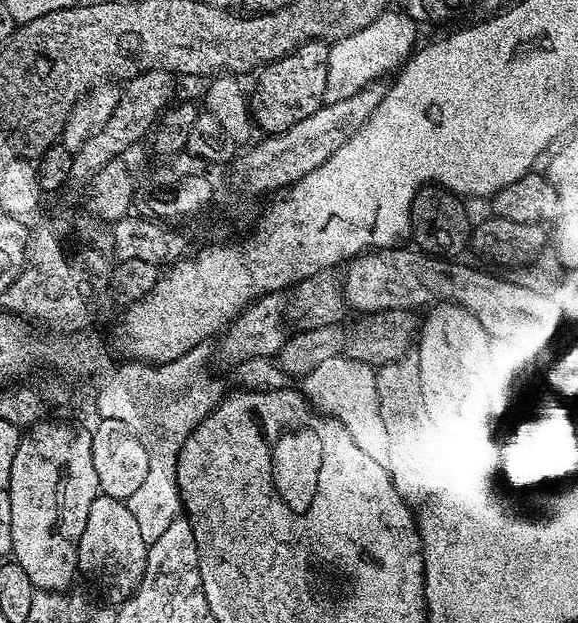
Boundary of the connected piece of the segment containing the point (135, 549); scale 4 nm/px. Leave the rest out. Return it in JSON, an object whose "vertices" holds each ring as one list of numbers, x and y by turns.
{"vertices":[[100,494,92,502,92,510,88,510,84,534,80,534,78,572,87,572,115,602,121,602,129,598,140,586,146,569,147,547,136,518,125,500]]}

